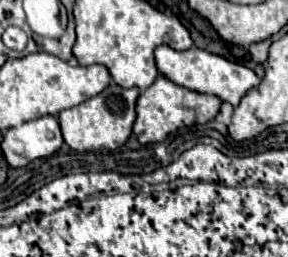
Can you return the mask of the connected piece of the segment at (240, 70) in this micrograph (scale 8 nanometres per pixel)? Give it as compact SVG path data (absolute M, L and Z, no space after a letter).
M160 45L156 51L154 51L154 57L156 57L156 67L158 71L170 79L172 83L180 85L180 87L186 87L186 89L192 89L192 91L198 91L198 93L206 93L206 95L216 95L220 101L224 103L230 103L230 105L238 105L240 99L254 87L258 87L260 79L256 77L256 73L244 65L238 65L238 63L232 63L232 61L226 61L214 53L208 53L204 49L198 49L198 47L190 47L186 51L174 51L166 45Z

